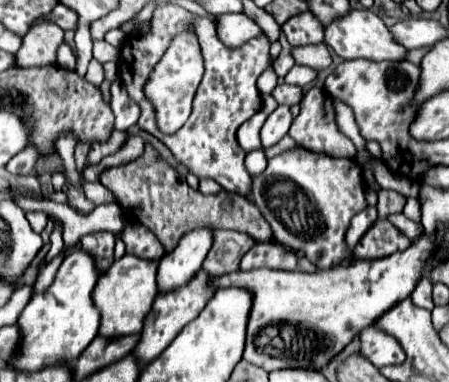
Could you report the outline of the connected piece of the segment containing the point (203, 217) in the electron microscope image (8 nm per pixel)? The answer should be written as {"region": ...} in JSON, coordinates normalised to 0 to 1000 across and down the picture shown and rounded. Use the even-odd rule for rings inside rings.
{"region":[[[339,380],[325,385],[316,416],[232,448],[223,479],[236,484],[258,510],[263,537],[307,542],[303,558],[307,579],[325,589],[334,605],[343,605],[343,615],[370,647],[370,662],[383,657],[383,647],[392,647],[405,615],[441,594],[543,605],[561,615],[575,636],[606,626],[606,594],[552,516],[512,500],[490,500],[481,510],[450,510],[445,500],[419,490],[414,469],[396,458],[370,421],[361,421]],[[441,579],[517,579],[517,584],[441,584]]]}

